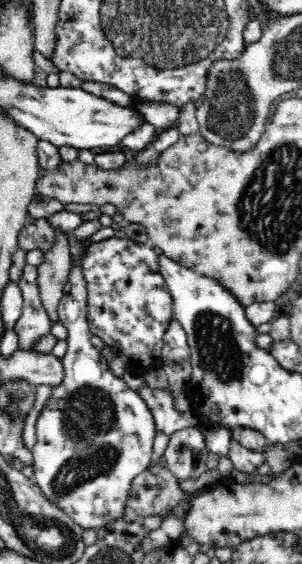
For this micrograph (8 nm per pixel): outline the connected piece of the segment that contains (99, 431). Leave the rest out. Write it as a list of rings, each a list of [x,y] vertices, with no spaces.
[[[75,233],[67,235],[70,269],[68,273],[69,293],[66,293],[58,305],[58,321],[68,331],[67,351],[62,357],[66,378],[59,387],[54,387],[36,420],[36,442],[32,449],[34,455],[33,481],[42,489],[49,501],[55,502],[81,527],[96,529],[107,521],[116,520],[121,515],[123,503],[127,499],[131,481],[141,473],[153,459],[153,441],[155,441],[155,419],[147,403],[139,392],[134,391],[123,378],[115,376],[107,359],[91,343],[94,333],[90,330],[90,311],[87,280],[82,267],[88,247],[93,237],[77,239]]]

